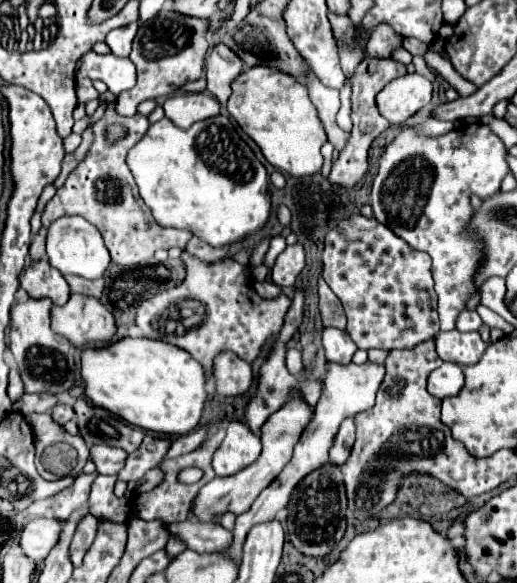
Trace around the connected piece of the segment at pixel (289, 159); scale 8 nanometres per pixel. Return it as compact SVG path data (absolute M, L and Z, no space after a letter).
M256 67L244 71L232 83L232 97L228 101L228 113L238 121L248 137L260 147L266 161L292 177L312 177L322 169L322 145L326 143L324 127L318 121L316 107L308 97L308 89L270 67Z

